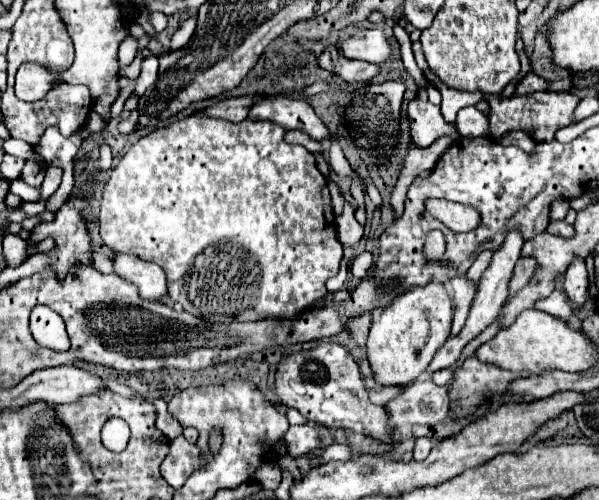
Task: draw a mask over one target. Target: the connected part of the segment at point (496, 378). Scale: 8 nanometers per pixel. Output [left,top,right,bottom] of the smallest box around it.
[448,356,528,420]

